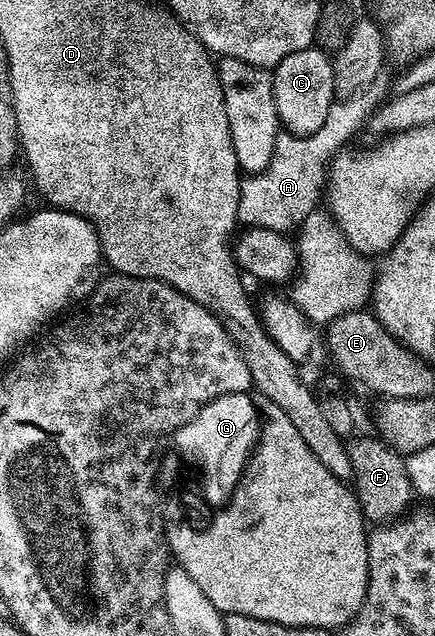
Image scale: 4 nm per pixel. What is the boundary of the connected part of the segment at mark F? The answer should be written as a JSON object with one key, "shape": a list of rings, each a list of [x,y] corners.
{"shape":[[[375,436],[355,439],[347,444],[351,463],[350,481],[363,516],[372,523],[384,523],[397,518],[394,516],[409,503],[413,494],[403,456]]]}

